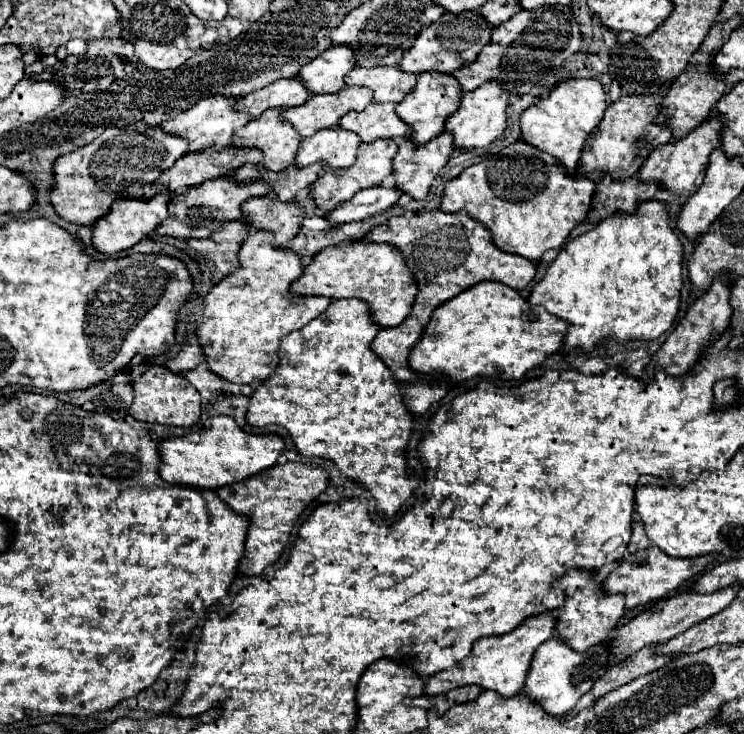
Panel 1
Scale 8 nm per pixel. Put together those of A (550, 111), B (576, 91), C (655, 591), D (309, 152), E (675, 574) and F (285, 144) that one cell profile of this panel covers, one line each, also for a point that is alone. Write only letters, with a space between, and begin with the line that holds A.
A B
C E
D
F

